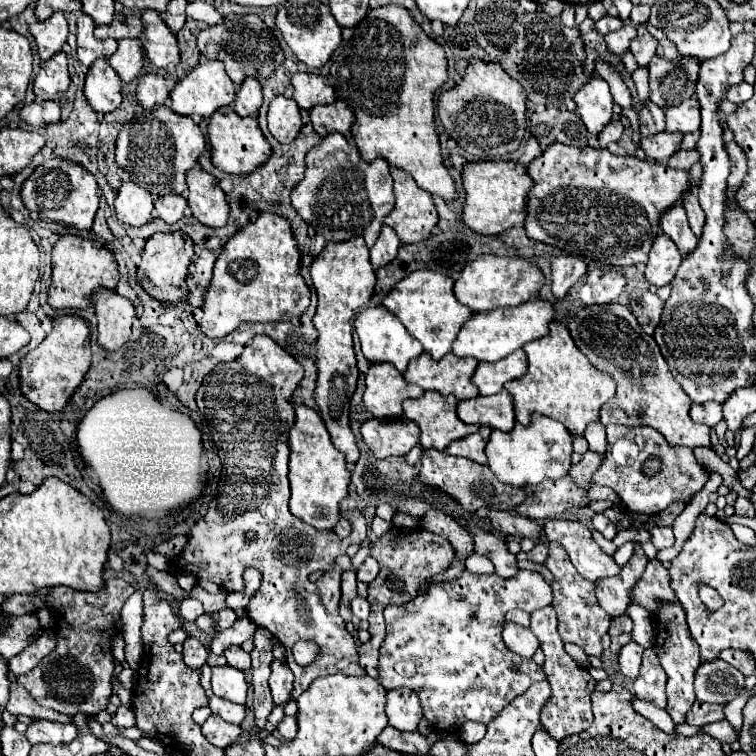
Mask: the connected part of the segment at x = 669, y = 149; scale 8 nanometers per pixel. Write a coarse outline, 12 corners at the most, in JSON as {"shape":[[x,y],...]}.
{"shape":[[659,132],[639,140],[647,160],[667,160],[683,134]]}

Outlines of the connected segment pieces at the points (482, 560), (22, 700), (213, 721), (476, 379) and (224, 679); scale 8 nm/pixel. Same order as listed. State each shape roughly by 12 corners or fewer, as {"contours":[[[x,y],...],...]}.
{"contours":[[[471,554],[465,566],[473,574],[493,574],[493,564],[479,554]],[[18,682],[5,709],[15,716],[73,722],[73,716],[39,706]],[[211,714],[203,736],[217,748],[237,742],[241,728]],[[523,350],[481,362],[471,378],[479,394],[497,394],[527,372]],[[215,666],[211,688],[219,698],[245,704],[245,674]]]}

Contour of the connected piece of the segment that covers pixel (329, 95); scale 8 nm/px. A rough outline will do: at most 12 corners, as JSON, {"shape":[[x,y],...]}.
{"shape":[[299,72],[293,100],[303,110],[335,102],[329,80]]}

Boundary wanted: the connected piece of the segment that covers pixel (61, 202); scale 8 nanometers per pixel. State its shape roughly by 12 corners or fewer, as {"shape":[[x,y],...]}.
{"shape":[[47,158],[21,198],[45,222],[91,230],[95,176]]}

